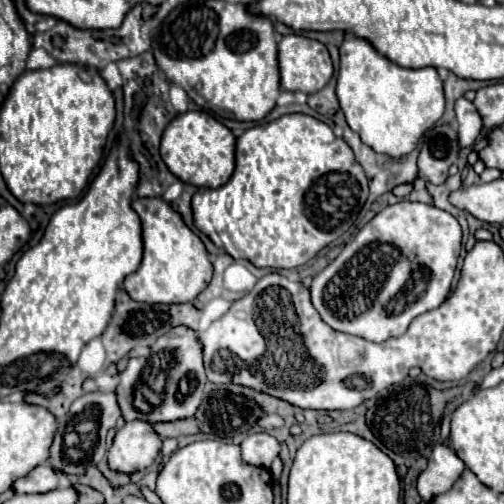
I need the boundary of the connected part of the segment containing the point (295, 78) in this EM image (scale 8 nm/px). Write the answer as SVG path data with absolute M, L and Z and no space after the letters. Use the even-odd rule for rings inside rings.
M286 35L278 45L278 65L280 65L280 87L284 91L302 91L306 95L320 91L332 77L334 67L326 47L314 39L302 35Z

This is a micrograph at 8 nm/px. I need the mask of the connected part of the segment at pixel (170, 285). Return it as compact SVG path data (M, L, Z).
M160 197L134 199L132 209L142 221L144 259L142 265L124 279L124 289L134 301L142 303L188 303L204 291L212 279L212 263L198 235L194 235L170 203Z

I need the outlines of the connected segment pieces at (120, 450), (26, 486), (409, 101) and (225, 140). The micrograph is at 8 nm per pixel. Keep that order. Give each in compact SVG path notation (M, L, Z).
M128 421L118 429L108 449L108 465L122 473L134 473L154 463L162 449L162 439L148 421Z
M38 465L34 471L30 471L26 477L18 479L14 483L16 493L46 493L56 489L60 483L60 473L54 473L50 465Z
M352 37L340 45L340 71L336 95L346 121L376 153L408 155L418 139L444 113L442 81L434 67L406 69L380 55L368 41Z
M186 111L164 129L160 155L168 169L184 183L206 187L206 189L218 189L224 185L232 171L234 171L234 135L232 131L218 123L210 113L206 111Z

